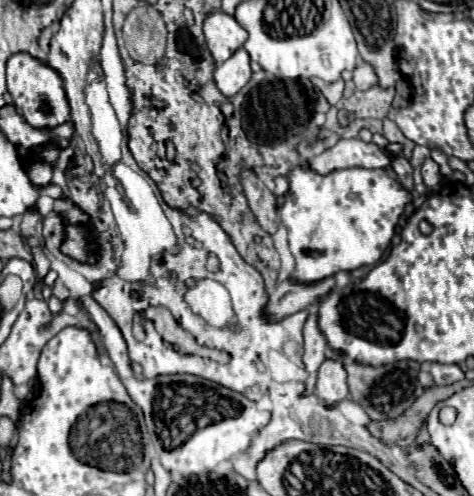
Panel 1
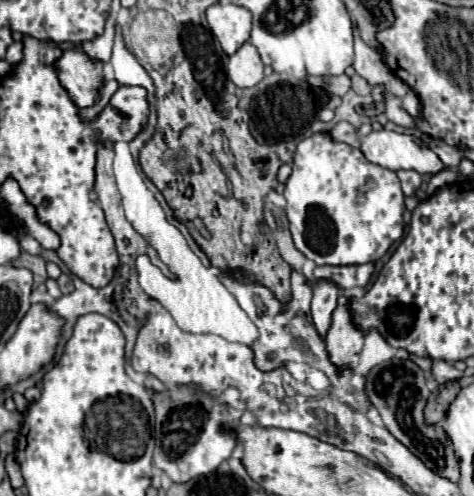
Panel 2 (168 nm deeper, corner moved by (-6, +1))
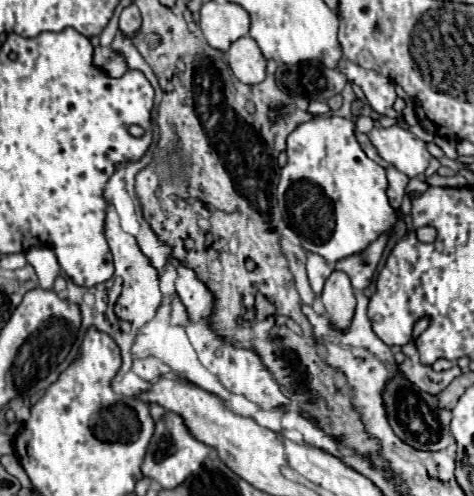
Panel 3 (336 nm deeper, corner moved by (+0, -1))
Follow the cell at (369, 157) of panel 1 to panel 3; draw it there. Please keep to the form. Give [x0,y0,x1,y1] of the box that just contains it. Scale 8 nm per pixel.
[369,125,431,177]

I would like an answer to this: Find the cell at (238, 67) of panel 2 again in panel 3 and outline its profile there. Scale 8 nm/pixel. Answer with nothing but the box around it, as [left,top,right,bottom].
[227,35,267,85]

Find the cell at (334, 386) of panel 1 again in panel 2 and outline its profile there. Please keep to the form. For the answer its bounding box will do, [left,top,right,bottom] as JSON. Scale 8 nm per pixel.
[325,297,363,371]

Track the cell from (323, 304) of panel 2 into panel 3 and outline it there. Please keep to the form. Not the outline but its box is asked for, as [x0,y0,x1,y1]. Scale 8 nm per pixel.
[307,253,333,297]

